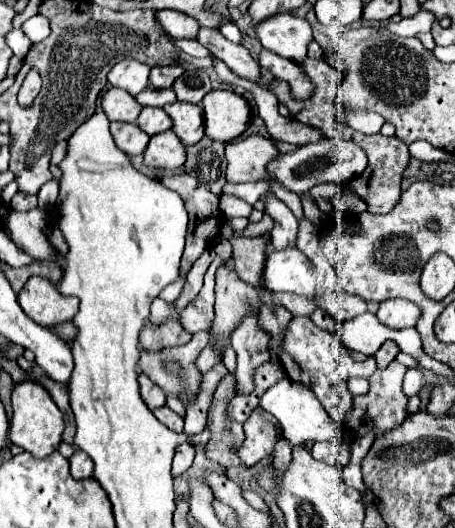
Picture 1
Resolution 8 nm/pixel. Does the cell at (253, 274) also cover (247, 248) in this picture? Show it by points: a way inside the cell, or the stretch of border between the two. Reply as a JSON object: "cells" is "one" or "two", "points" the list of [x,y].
{"cells":"one","points":[[253,261]]}

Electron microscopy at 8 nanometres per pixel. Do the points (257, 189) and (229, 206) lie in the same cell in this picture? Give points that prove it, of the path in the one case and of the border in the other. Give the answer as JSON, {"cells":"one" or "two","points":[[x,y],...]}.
{"cells":"two","points":[[223,194],[234,194],[236,195],[236,197],[240,197],[240,199],[243,199],[244,201],[246,201],[246,203],[249,203],[253,206]]}

